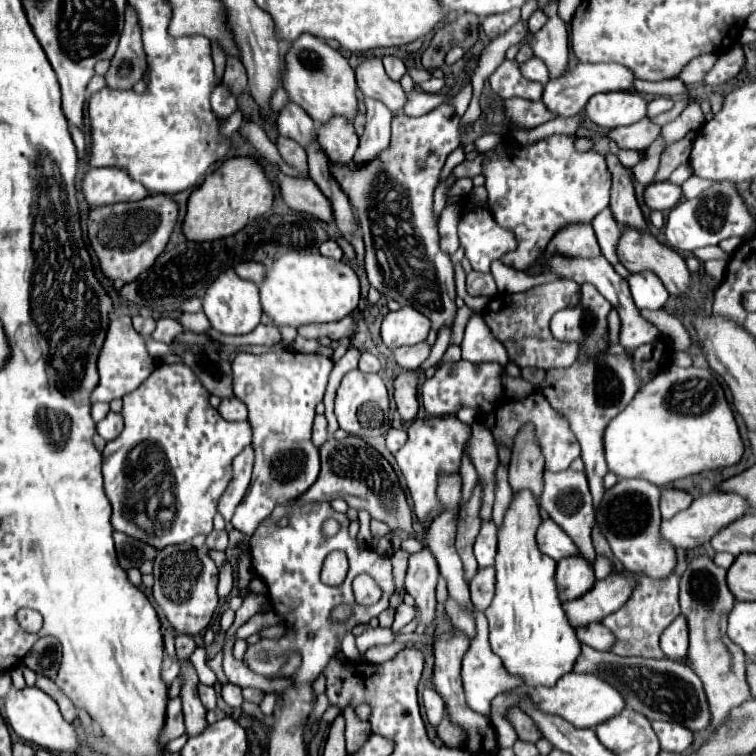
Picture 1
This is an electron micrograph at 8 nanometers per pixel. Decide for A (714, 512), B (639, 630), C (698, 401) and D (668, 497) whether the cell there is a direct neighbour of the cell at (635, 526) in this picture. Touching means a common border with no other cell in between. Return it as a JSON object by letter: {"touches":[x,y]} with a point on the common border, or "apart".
{"A":{"touches":[665,541]},"B":{"touches":[656,579]},"C":{"touches":[642,479]},"D":{"touches":[658,504]}}

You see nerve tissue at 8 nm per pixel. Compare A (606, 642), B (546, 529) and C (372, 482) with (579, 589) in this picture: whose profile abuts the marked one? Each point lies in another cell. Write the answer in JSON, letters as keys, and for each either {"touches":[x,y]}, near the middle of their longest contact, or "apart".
{"A":"apart","B":{"touches":[568,557]},"C":"apart"}

